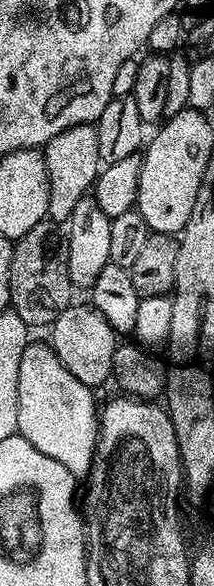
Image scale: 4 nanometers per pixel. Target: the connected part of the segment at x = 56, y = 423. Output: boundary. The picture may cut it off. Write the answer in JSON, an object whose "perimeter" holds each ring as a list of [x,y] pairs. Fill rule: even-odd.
{"perimeter":[[[29,342],[22,353],[18,370],[18,433],[35,445],[40,453],[59,461],[75,477],[82,477],[90,472],[98,439],[98,404],[94,401],[93,390],[68,372],[67,367],[56,357],[53,347],[42,343]]]}

